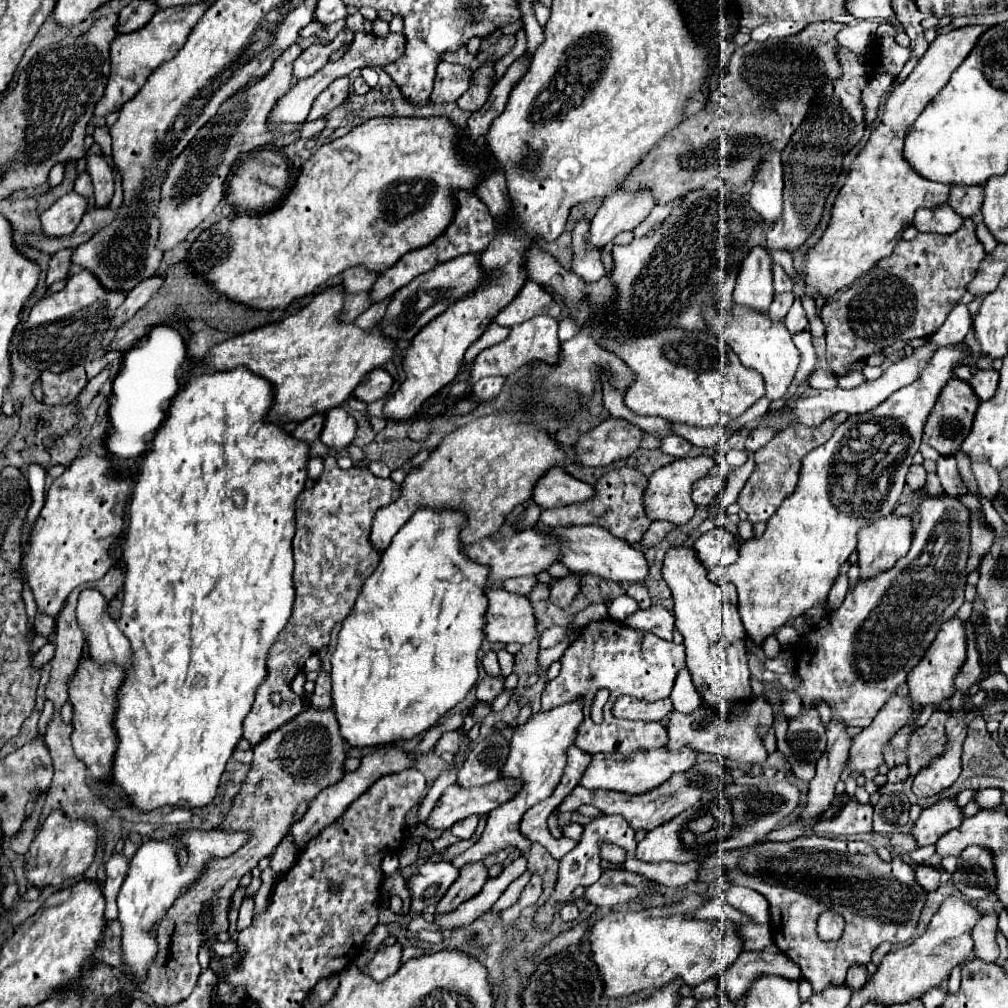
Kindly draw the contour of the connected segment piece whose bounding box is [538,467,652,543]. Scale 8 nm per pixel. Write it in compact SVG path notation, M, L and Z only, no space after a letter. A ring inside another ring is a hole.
M618 467L608 471L598 483L596 483L596 493L590 501L586 503L574 503L568 507L558 507L558 509L544 509L538 523L544 527L572 527L572 525L598 525L606 527L612 535L618 539L626 539L628 543L636 543L642 539L646 529L650 527L652 519L646 513L644 507L644 491L646 491L648 479L630 467Z

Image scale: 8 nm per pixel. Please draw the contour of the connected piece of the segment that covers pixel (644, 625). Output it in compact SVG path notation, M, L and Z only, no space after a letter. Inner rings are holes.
M652 605L648 609L640 609L638 613L630 615L624 621L626 627L638 629L638 631L652 631L660 639L672 641L672 631L674 631L674 615L666 611L662 605Z

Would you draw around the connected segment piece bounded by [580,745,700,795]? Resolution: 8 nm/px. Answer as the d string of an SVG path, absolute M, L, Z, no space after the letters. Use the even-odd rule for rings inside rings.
M668 745L656 747L656 749L640 749L638 753L626 757L626 759L610 759L610 757L602 757L602 755L592 755L590 767L586 769L582 783L588 789L606 789L606 791L622 791L622 793L642 793L642 791L650 791L650 787L658 787L662 785L666 779L670 779L672 773L678 771L686 771L690 769L696 759L698 759L698 751L690 749L690 747L682 747L680 751L670 751Z

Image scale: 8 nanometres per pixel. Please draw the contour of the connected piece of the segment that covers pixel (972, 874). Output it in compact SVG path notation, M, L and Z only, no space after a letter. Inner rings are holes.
M970 845L964 851L966 855L958 859L958 871L954 877L956 887L968 899L982 899L986 893L994 891L994 867L990 851L976 845Z

